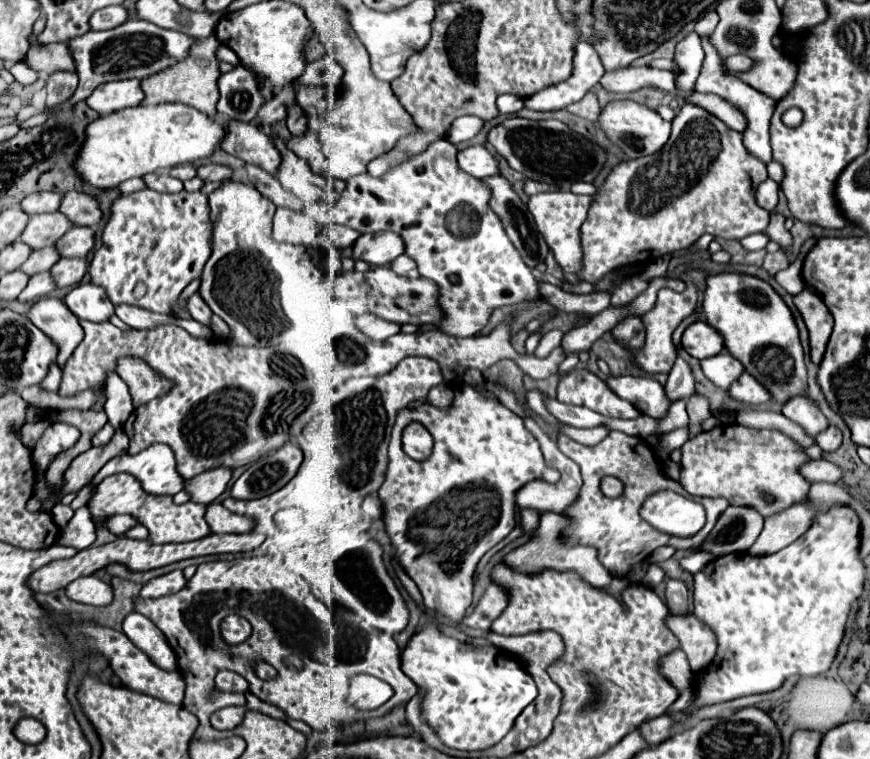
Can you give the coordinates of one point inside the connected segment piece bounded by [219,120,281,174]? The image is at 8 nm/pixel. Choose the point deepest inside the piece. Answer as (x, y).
(245, 141)

